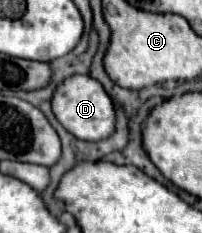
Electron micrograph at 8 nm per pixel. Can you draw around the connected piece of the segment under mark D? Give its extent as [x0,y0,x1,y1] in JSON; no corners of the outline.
[52,76,116,142]

